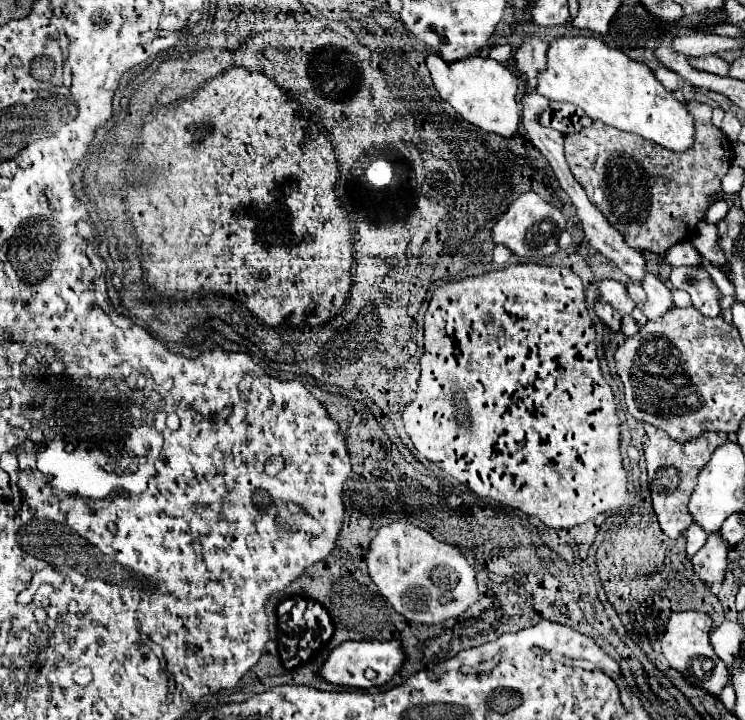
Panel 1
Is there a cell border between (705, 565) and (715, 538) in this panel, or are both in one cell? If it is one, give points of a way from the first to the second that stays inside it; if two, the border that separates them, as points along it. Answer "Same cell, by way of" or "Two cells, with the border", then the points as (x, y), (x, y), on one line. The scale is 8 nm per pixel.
Same cell, by way of (710, 563)

